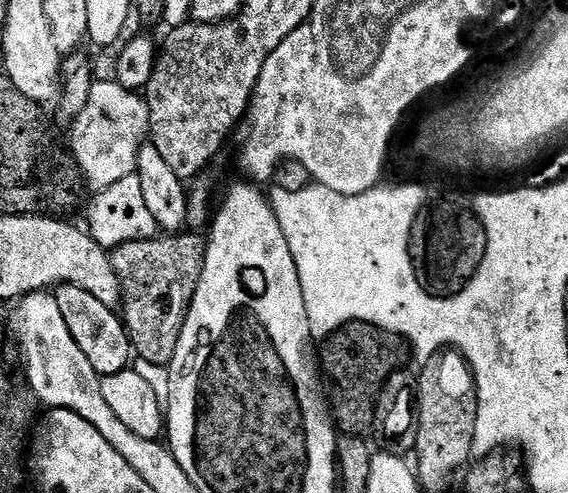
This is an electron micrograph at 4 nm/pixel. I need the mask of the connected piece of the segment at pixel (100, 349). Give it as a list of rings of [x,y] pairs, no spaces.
[[[71,283],[60,284],[56,288],[55,296],[71,335],[80,349],[83,349],[87,361],[91,361],[91,369],[104,377],[124,371],[130,366],[129,355],[134,354],[133,345],[129,342],[129,332],[125,329],[122,316],[114,308],[103,305],[103,301],[91,297],[87,289]]]

